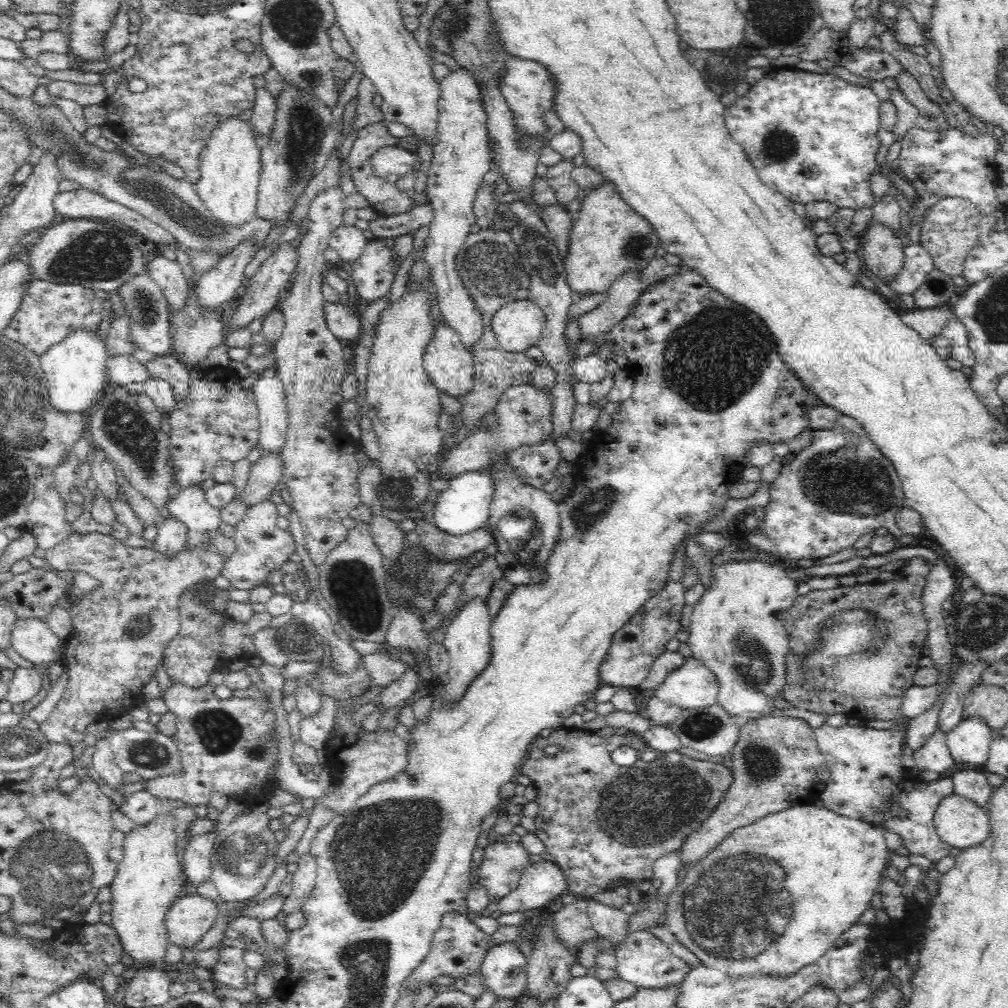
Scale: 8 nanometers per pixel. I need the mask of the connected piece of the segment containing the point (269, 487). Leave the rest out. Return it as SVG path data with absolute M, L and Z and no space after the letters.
M280 453L264 454L251 466L249 480L244 491L236 494L248 508L269 499L275 487L283 480L283 461Z

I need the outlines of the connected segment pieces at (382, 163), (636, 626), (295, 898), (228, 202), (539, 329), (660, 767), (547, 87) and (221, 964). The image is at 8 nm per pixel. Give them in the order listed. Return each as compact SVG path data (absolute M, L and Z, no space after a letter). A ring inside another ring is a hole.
M397 145L381 148L374 153L372 165L379 176L388 182L395 183L406 172L417 172L420 160L416 152L400 148Z
M669 579L664 589L658 591L638 610L629 622L614 633L612 644L604 662L600 665L600 679L603 685L612 687L639 687L647 678L654 659L666 652L666 643L680 630L680 615L685 604L686 587Z
M302 856L299 859L298 867L293 874L291 881L291 892L285 898L282 905L282 914L288 916L293 912L299 911L302 904L308 900L315 884L317 873L315 872L315 860L312 856Z
M240 115L223 116L203 146L198 164L200 176L194 184L202 203L220 224L240 227L254 220L261 166L261 146L257 144L253 123L244 121Z
M515 301L494 314L491 327L502 350L524 353L538 345L545 330L545 314L533 301Z
M560 727L559 729L554 730L554 732L546 738L550 744L556 744L562 748L560 754L553 758L546 757L546 755L540 752L540 748L538 748L538 738L536 738L529 747L527 757L518 768L518 774L528 776L528 778L531 779L531 784L537 792L535 800L539 810L536 817L533 818L534 824L536 825L536 830L534 832L544 843L545 851L548 852L550 860L561 870L561 873L567 882L567 892L578 894L578 896L582 896L582 899L586 898L586 896L592 897L600 891L606 891L606 888L608 888L610 884L616 884L616 887L618 887L618 884L624 885L626 880L632 880L632 882L634 882L634 880L644 881L646 879L651 879L653 876L652 868L656 860L669 852L678 851L682 842L684 842L690 834L702 827L705 824L705 821L710 817L710 814L714 813L714 810L719 806L722 798L725 797L730 784L732 784L733 774L730 773L728 765L713 763L706 760L693 760L688 756L683 756L677 751L668 753L656 752L654 760L645 762L640 756L642 755L644 748L640 744L639 738L639 734L633 733L625 734L623 736L613 735L610 736L610 738L600 738L600 736L596 736L594 732L586 731L582 728ZM622 746L632 746L636 749L638 759L632 766L619 766L612 761L611 754L615 749Z
M508 56L505 62L505 70L501 77L502 97L509 102L510 109L517 117L516 125L520 131L528 133L530 137L542 137L545 144L548 144L548 138L551 133L548 131L542 115L547 110L553 109L553 98L555 95L555 86L551 81L550 74L537 62L524 60L514 56Z
M224 947L216 966L212 968L212 979L234 990L244 988L247 984L247 967L243 962L242 954L244 954L242 948Z

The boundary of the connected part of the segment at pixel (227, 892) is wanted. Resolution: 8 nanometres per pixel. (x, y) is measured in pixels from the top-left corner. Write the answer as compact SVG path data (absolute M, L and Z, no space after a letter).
M268 801L262 805L249 808L252 810L252 814L238 816L228 827L221 828L215 838L214 848L212 848L210 854L212 872L209 880L214 883L223 903L235 900L248 901L256 894L260 894L277 866L276 853L279 842L274 837L275 832L272 832L269 828L271 820L268 816L268 810L270 809Z

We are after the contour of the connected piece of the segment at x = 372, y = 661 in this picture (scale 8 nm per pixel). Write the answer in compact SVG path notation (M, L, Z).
M380 652L362 656L362 662L373 683L381 690L396 683L407 670L400 658L392 658Z

